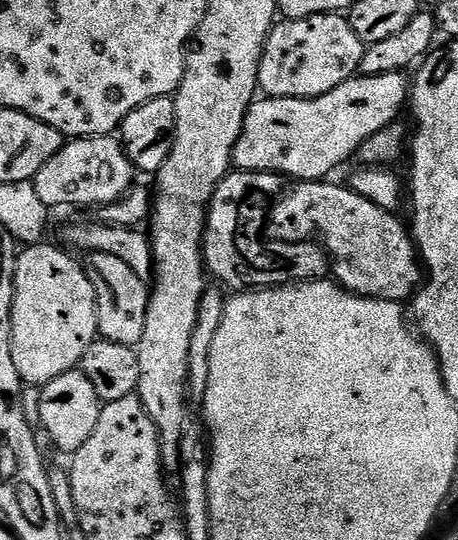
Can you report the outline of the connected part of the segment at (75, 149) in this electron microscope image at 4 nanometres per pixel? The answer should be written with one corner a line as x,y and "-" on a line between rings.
94,135
92,139
69,139
32,183
39,198
48,209
55,207
94,207
100,209
125,196
134,186
135,168
124,147
116,138

